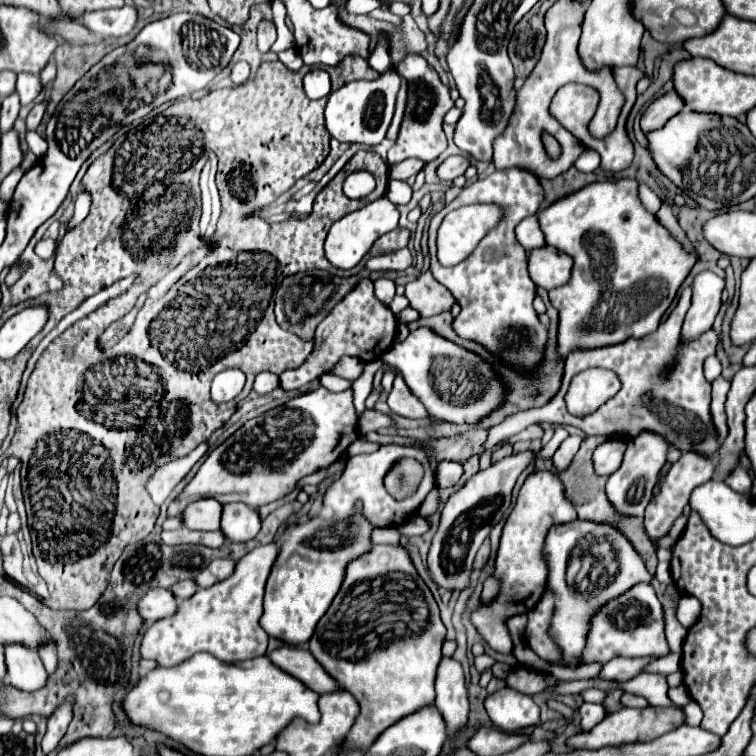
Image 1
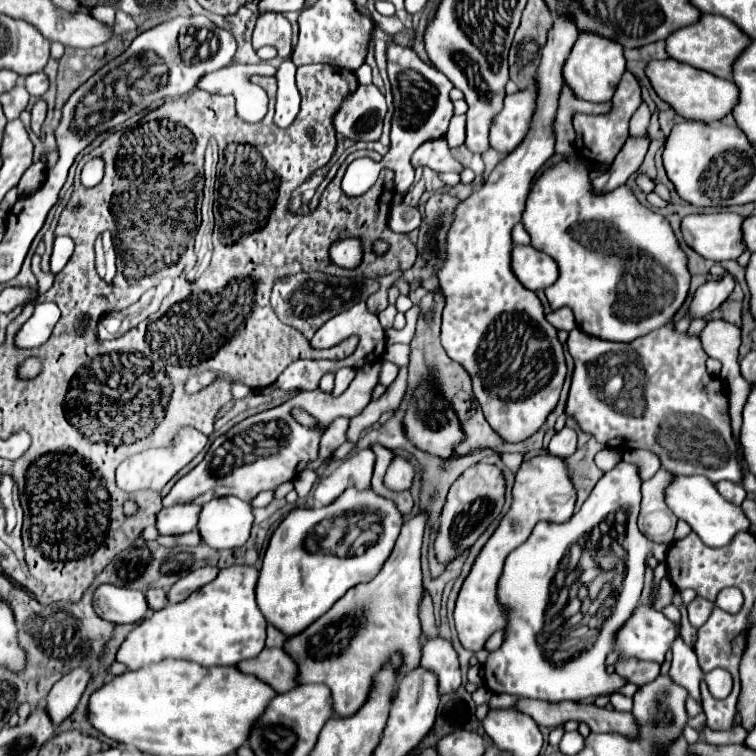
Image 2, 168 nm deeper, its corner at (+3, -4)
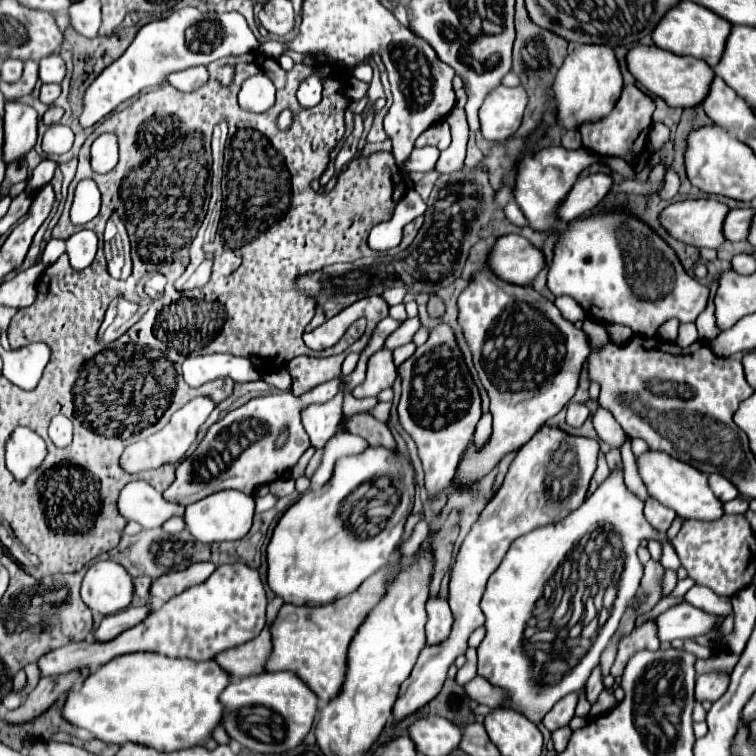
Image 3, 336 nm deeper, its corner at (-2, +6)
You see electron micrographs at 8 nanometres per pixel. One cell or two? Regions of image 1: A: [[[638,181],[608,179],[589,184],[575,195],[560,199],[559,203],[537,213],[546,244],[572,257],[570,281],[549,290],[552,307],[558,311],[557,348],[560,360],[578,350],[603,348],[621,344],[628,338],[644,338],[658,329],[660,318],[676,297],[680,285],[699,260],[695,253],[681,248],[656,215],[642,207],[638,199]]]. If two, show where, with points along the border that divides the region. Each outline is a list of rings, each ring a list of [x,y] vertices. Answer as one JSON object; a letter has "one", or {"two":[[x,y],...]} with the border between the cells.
{"A":"one"}

